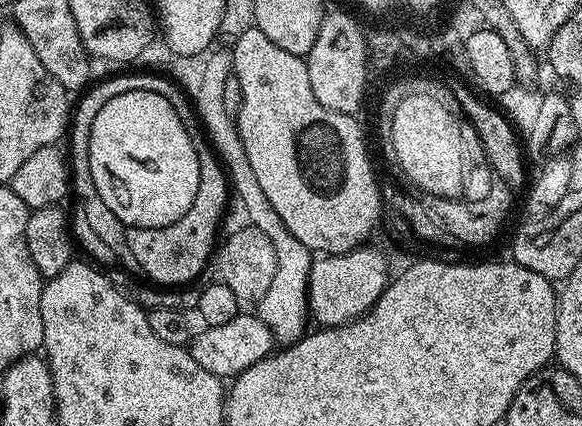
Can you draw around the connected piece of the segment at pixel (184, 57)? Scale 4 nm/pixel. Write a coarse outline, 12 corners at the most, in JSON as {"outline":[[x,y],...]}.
{"outline":[[232,53],[177,54],[185,92],[247,220],[275,244],[259,316],[292,344],[311,318],[314,251],[279,220],[223,101]]}

